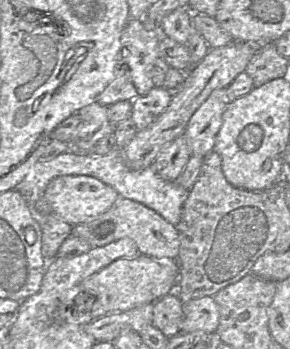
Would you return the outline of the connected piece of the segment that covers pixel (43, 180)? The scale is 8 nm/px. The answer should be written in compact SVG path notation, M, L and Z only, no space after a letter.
M117 148L103 156L63 152L54 158L40 160L31 168L16 189L25 197L30 207L31 202L43 197L44 190L52 179L65 175L89 175L96 177L114 188L120 196L147 206L174 226L181 220L183 205L190 191L183 188L176 181L167 181L161 178L156 173L154 166L149 166L143 170L129 168L123 149Z

